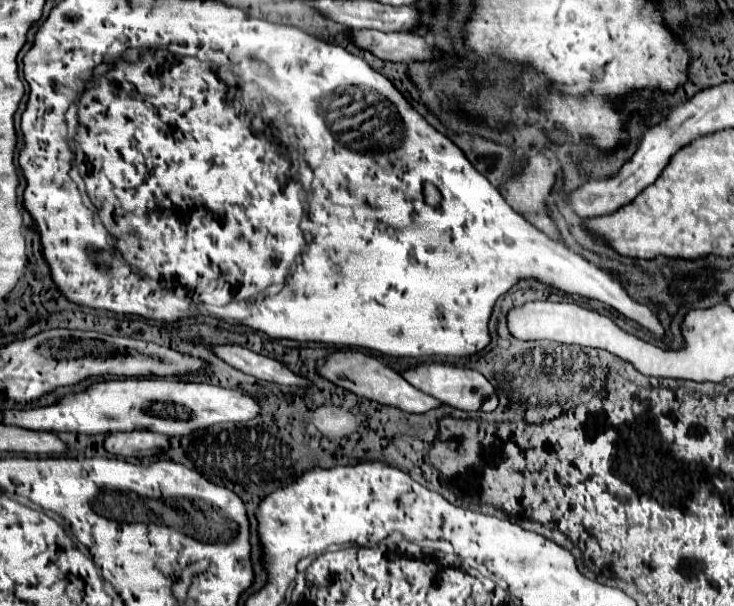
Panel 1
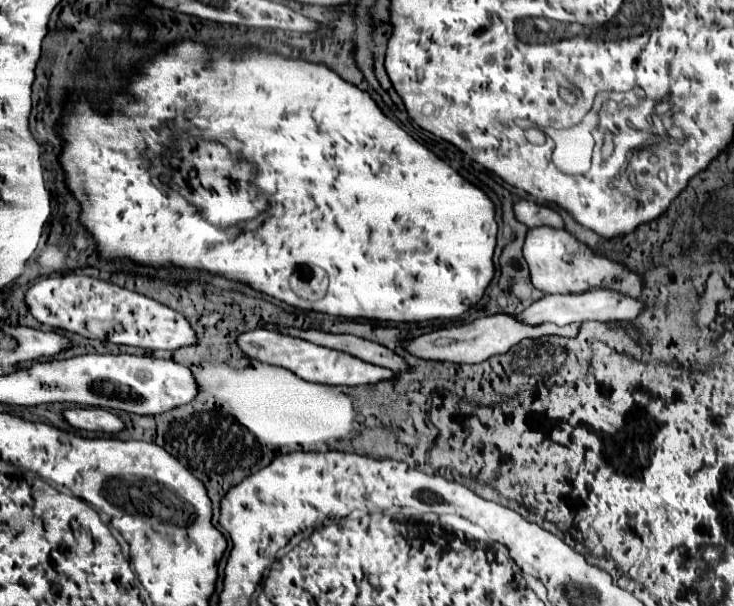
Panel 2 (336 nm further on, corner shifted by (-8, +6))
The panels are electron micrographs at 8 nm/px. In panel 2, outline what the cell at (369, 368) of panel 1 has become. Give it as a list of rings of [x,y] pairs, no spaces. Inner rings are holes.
[[[255,329],[239,335],[237,339],[239,347],[253,359],[269,363],[269,365],[279,365],[295,375],[303,377],[305,381],[311,383],[321,383],[321,385],[373,385],[379,381],[389,381],[397,379],[397,373],[393,373],[387,367],[371,365],[367,361],[361,361],[349,353],[341,353],[335,349],[325,349],[321,345],[313,345],[311,341],[299,341],[299,337],[289,337],[279,331],[267,331],[267,329]]]

